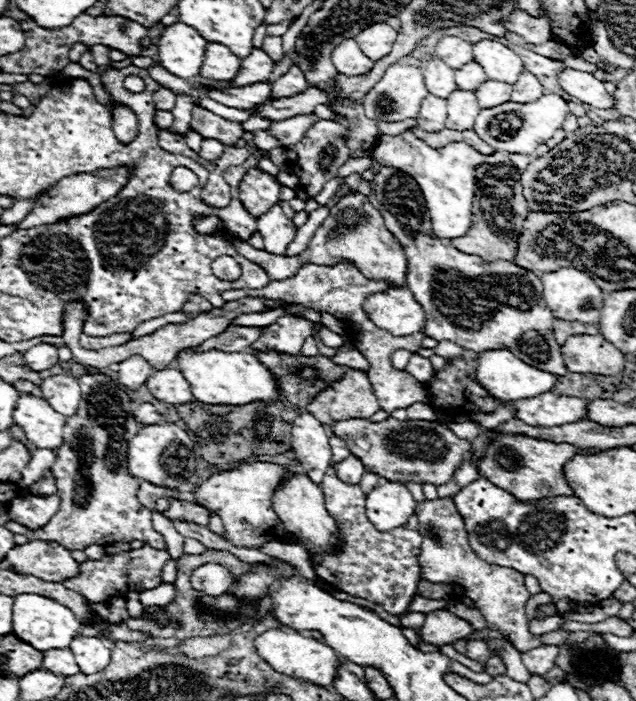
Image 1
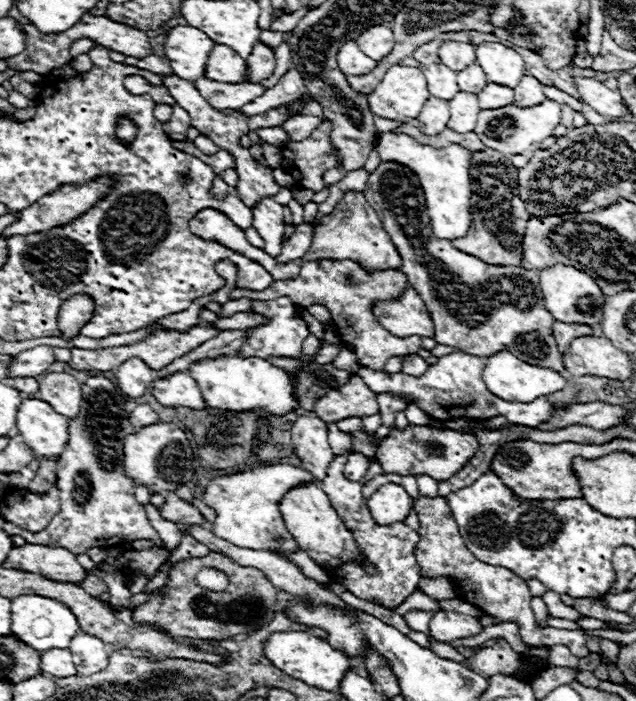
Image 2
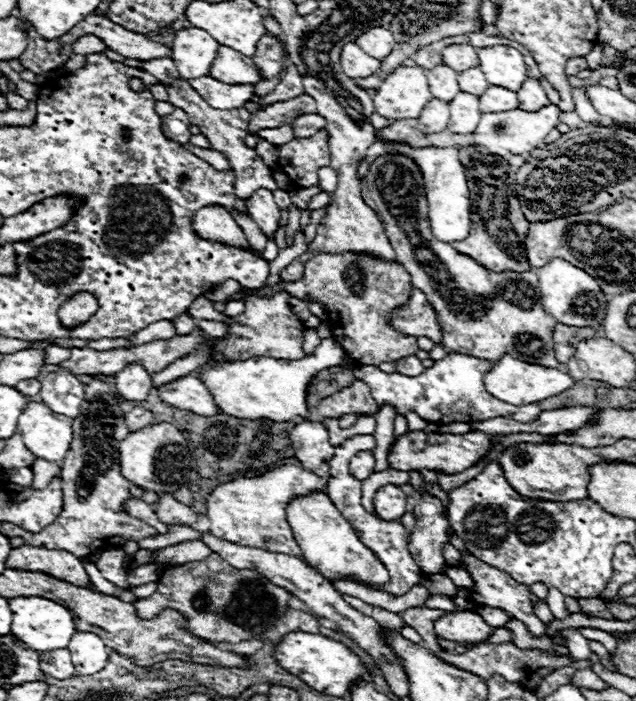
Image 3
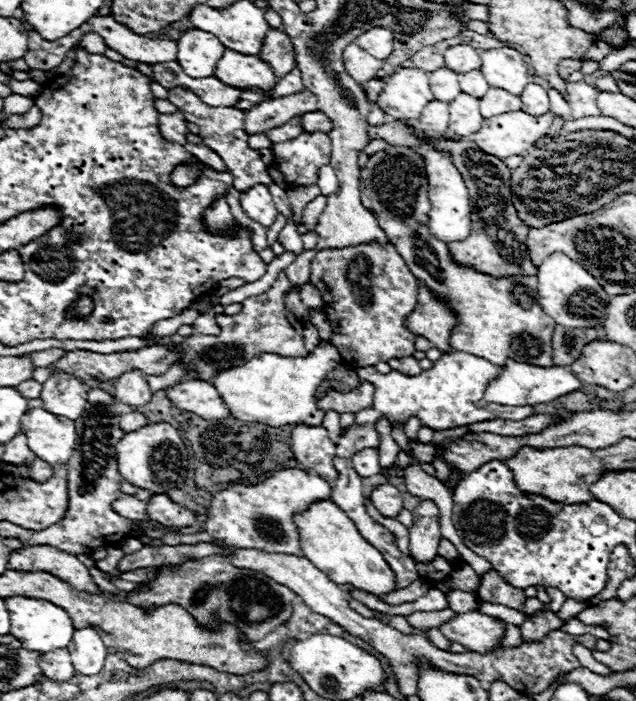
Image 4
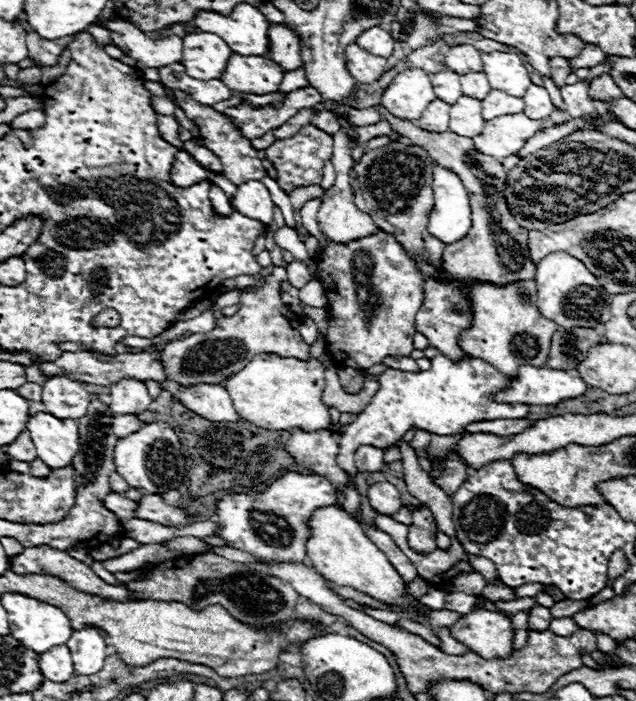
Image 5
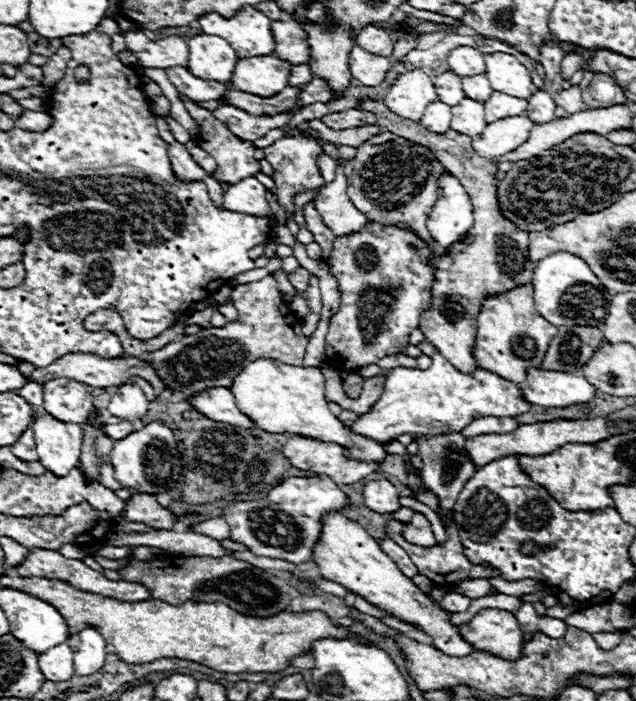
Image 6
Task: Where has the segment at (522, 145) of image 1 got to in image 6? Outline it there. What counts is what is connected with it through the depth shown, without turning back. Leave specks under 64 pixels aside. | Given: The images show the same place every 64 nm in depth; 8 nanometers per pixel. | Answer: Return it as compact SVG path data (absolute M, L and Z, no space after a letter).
M510 116L496 120L488 124L480 136L472 138L472 148L484 158L502 156L526 142L532 126L534 122L526 116Z

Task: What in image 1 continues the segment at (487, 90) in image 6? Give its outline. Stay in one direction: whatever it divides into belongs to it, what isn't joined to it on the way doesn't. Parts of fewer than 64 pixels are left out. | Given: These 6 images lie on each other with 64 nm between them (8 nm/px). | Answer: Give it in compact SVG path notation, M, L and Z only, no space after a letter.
M468 62L460 70L456 70L454 76L460 90L472 90L472 92L476 92L488 80L478 62Z

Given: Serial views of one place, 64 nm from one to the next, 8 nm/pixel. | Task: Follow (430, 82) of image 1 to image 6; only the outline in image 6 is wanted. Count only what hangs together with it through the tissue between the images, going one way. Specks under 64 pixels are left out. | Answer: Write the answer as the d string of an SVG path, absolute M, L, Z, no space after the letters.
M444 72L440 76L432 78L432 84L436 86L436 94L442 102L448 102L448 106L456 106L456 102L460 102L466 94L462 90L462 82L460 76L454 72Z

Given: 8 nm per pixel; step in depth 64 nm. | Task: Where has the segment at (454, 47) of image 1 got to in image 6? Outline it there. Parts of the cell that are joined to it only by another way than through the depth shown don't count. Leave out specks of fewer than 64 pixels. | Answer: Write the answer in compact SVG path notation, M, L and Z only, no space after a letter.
M460 46L460 48L452 50L448 56L448 64L450 64L450 70L460 76L486 72L484 54L478 52L476 48L470 48L470 46Z

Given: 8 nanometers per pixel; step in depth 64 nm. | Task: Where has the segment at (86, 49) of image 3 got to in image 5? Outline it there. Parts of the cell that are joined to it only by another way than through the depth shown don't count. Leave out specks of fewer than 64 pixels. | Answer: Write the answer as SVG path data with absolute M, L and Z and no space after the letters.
M92 26L90 30L88 30L92 36L94 36L94 40L98 42L98 44L102 44L102 46L108 46L112 40L110 40L110 30L106 28L106 26Z

